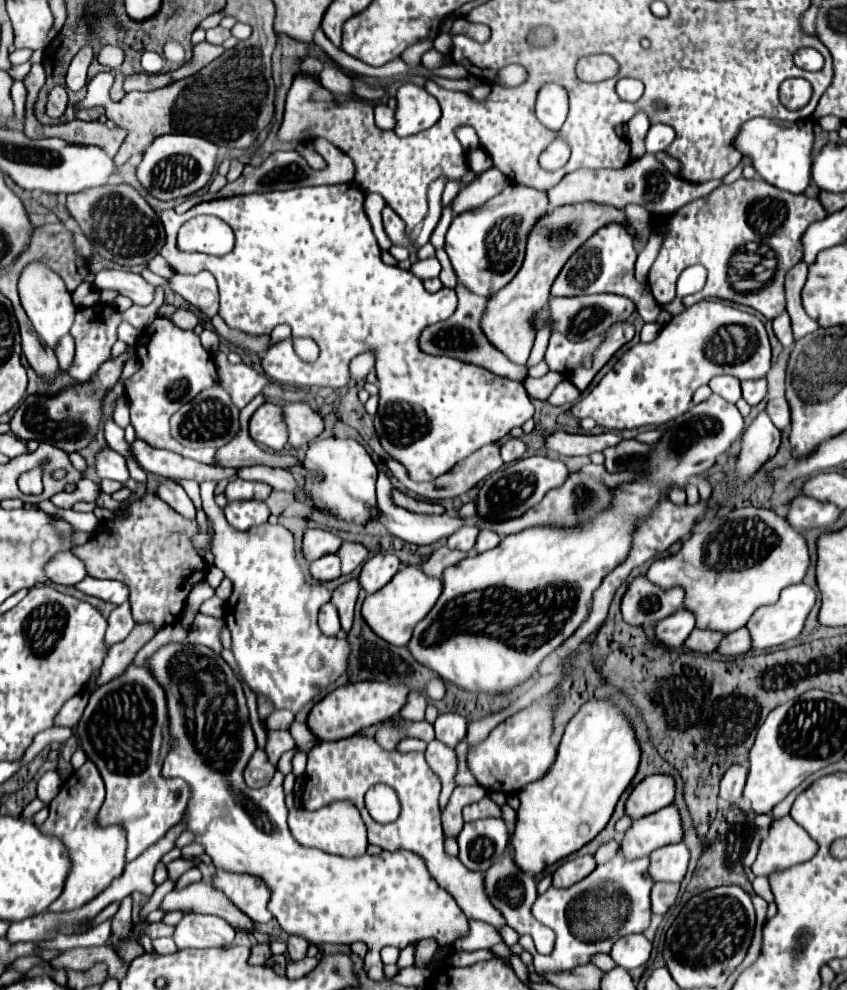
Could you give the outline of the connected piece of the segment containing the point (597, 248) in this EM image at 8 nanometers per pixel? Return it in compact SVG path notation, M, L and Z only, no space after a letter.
M609 223L607 227L601 227L595 235L591 235L587 243L583 243L583 247L579 247L579 251L569 257L569 261L565 263L565 267L561 269L559 277L551 287L551 295L555 297L593 295L593 293L625 295L635 303L635 309L645 323L657 323L661 309L653 299L649 287L635 279L635 259L637 251L633 235L627 231L625 225Z

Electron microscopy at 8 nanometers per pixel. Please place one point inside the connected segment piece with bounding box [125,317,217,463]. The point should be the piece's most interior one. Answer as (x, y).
(174, 366)

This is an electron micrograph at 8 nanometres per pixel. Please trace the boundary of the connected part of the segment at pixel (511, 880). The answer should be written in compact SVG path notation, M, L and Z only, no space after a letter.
M507 849L505 855L487 869L487 873L485 873L485 889L487 889L487 895L493 899L491 903L495 903L495 907L499 907L499 911L503 911L503 917L507 919L507 925L511 929L515 929L519 935L531 935L539 953L545 953L547 955L547 953L553 951L555 933L549 927L543 927L531 915L531 905L537 899L537 881L535 881L535 877L523 873L515 865L515 861L511 857L511 849Z

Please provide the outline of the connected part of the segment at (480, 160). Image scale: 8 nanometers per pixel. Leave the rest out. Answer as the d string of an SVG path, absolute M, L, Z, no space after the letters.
M475 149L475 151L471 153L469 167L471 167L475 173L483 173L485 169L493 167L493 161L491 161L491 159L485 155L485 151L483 151L483 149Z

